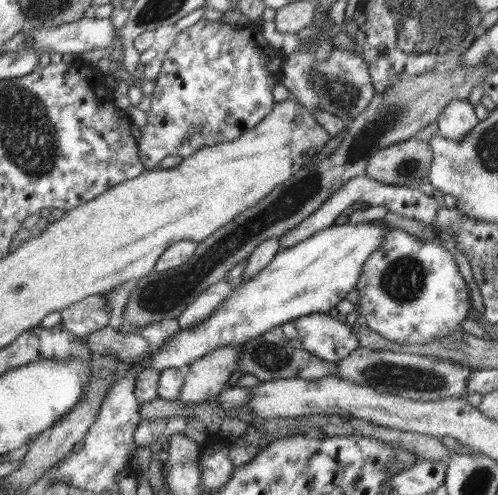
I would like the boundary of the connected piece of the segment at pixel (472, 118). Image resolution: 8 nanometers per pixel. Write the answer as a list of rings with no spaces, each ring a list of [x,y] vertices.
[[[452,100],[437,121],[438,132],[448,140],[458,142],[478,126],[480,119],[467,100]]]

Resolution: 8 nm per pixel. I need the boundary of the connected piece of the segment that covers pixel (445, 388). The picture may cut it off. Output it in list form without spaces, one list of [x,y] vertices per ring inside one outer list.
[[[360,346],[352,354],[334,363],[337,364],[337,372],[334,375],[338,378],[424,402],[459,398],[474,371],[468,363],[457,365],[428,355],[411,356],[409,353],[376,351]]]

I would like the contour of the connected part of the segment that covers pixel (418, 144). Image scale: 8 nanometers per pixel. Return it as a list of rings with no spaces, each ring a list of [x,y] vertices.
[[[414,136],[372,154],[365,176],[388,185],[410,187],[427,177],[432,163],[433,150],[430,145]]]

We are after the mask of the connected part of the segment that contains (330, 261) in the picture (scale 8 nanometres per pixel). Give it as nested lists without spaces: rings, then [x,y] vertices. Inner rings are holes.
[[[382,219],[358,224],[334,224],[312,233],[294,246],[278,251],[272,262],[258,274],[242,283],[234,283],[232,294],[220,303],[206,321],[196,327],[180,329],[162,346],[151,348],[151,354],[139,364],[119,360],[118,378],[123,377],[126,371],[136,371],[138,374],[144,369],[158,372],[165,368],[182,369],[215,348],[242,346],[251,338],[272,330],[279,331],[287,321],[314,313],[334,313],[335,306],[355,288],[363,264],[378,250],[387,229],[390,228],[385,227]]]

